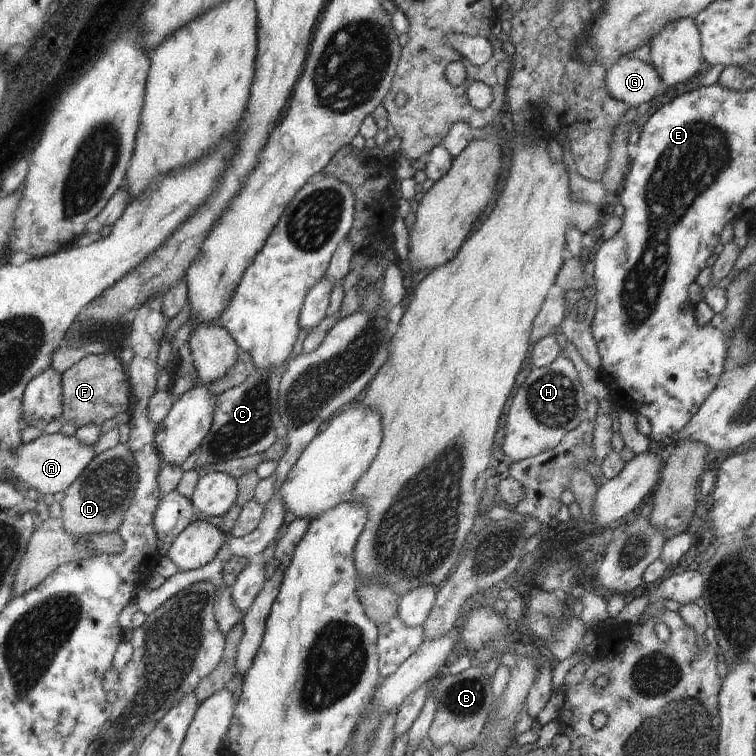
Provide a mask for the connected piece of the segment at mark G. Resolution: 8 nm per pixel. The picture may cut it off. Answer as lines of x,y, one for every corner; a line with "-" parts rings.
631,56
622,58
606,73
605,87
608,94
628,107
638,107
651,102
663,90
657,70

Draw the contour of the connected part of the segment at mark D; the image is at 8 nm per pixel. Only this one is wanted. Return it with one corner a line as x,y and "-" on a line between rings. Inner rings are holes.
126,444
96,455
78,478
65,490
61,501
61,519
66,532
77,539
91,534
111,533
122,524
137,487
137,468
132,451

